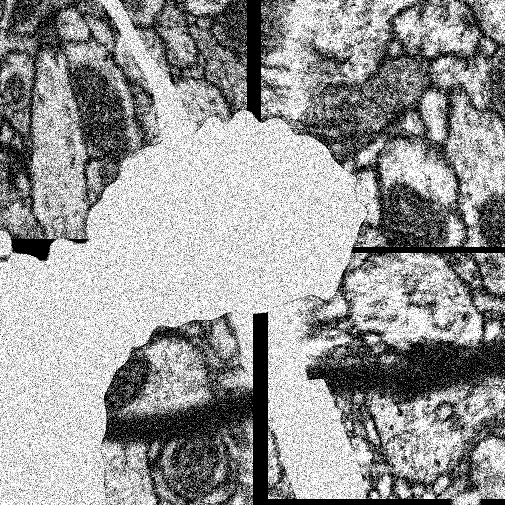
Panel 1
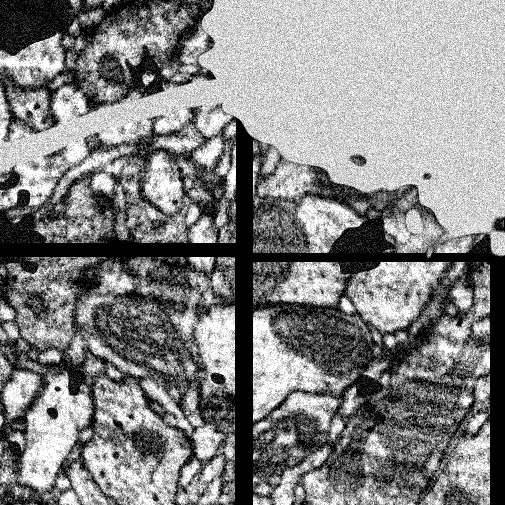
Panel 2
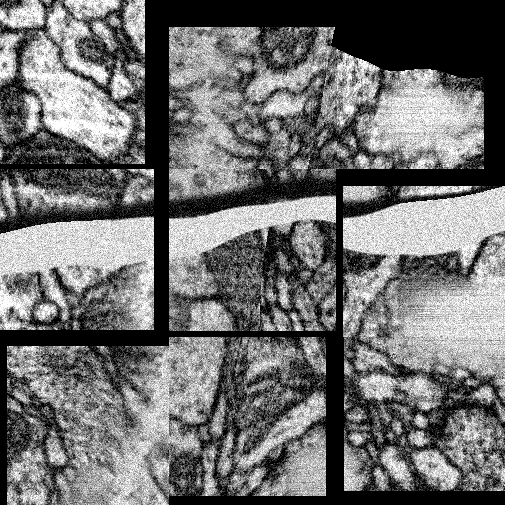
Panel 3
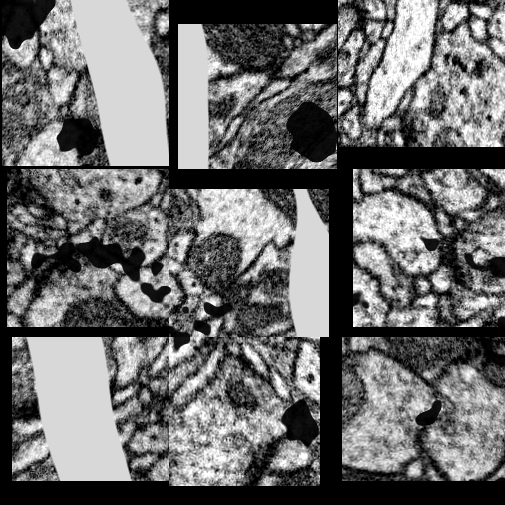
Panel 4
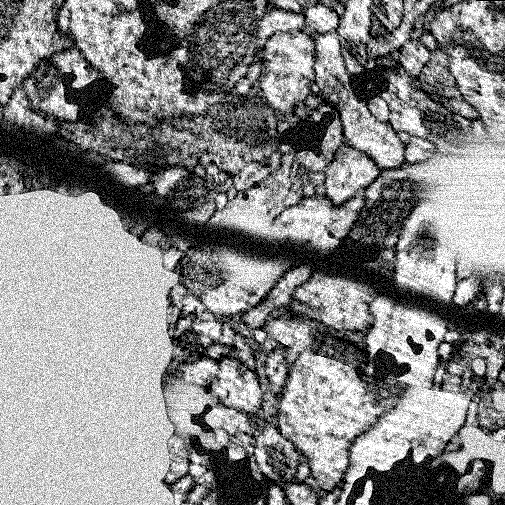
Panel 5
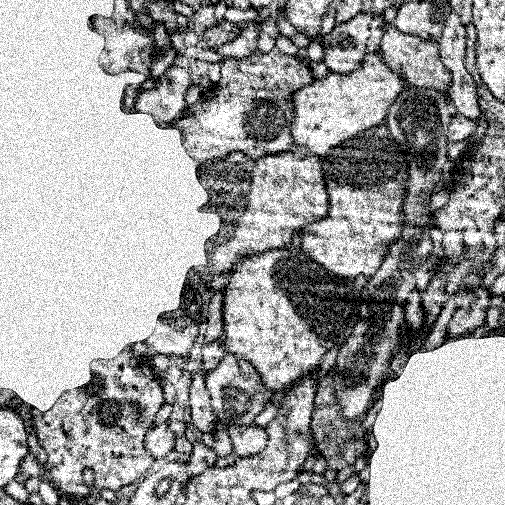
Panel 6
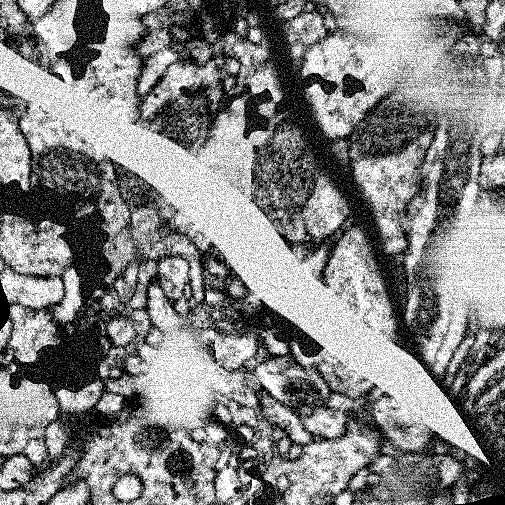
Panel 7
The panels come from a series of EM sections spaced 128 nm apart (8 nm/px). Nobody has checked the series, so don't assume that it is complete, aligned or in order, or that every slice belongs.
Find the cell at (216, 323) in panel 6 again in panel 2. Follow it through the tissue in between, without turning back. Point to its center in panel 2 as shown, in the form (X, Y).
(206, 441)

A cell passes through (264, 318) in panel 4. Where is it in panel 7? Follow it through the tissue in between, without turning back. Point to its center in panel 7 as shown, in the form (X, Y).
(297, 385)

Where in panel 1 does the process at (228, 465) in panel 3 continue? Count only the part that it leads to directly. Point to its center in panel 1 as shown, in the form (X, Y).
(198, 461)

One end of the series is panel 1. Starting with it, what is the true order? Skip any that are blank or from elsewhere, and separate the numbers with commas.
1, 5, 7, 6, 3, 2, 4

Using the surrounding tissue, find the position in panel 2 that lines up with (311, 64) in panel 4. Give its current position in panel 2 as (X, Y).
(395, 365)

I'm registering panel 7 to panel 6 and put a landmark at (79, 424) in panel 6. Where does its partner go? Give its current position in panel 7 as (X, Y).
(152, 472)

